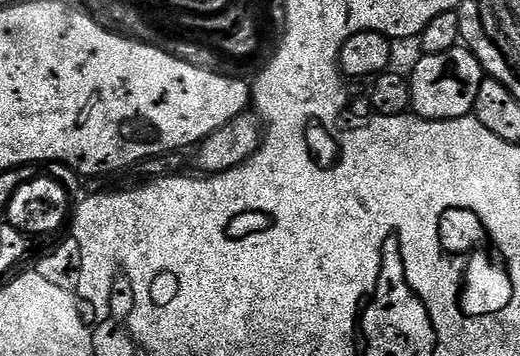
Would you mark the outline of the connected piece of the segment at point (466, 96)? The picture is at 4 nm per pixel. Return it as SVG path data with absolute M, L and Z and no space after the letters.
M459 47L452 51L440 51L440 55L422 55L415 63L414 70L408 73L410 90L412 91L411 110L425 121L451 121L461 117L469 117L474 112L476 94L480 91L480 83L484 80L482 64L476 59L476 55L465 47Z

